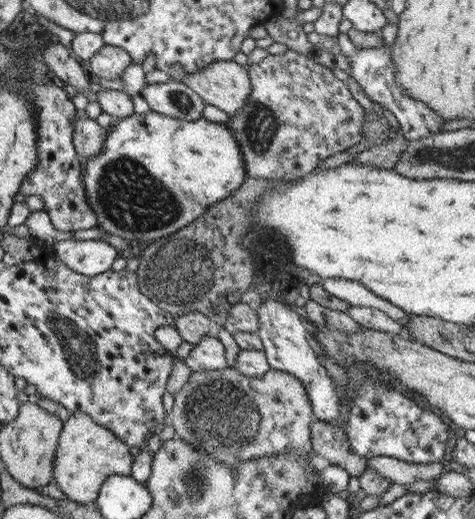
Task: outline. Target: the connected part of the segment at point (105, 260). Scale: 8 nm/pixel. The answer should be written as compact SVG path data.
M62 240L51 247L53 255L67 268L85 276L95 276L110 270L114 258L121 253L98 240Z

